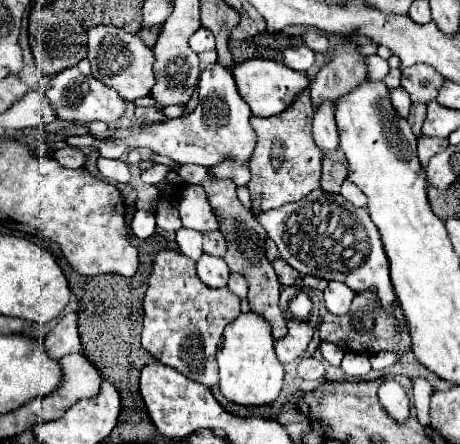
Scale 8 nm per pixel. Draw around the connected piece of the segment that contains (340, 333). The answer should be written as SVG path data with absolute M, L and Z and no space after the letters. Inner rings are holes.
M371 288L355 294L353 304L345 316L325 314L321 320L321 326L319 326L319 334L321 334L323 342L331 342L343 350L363 352L363 354L377 354L383 350L399 354L399 352L407 352L411 348L411 338L405 328L405 316L403 316L401 306L397 304L393 312L383 310L375 290L371 290Z

